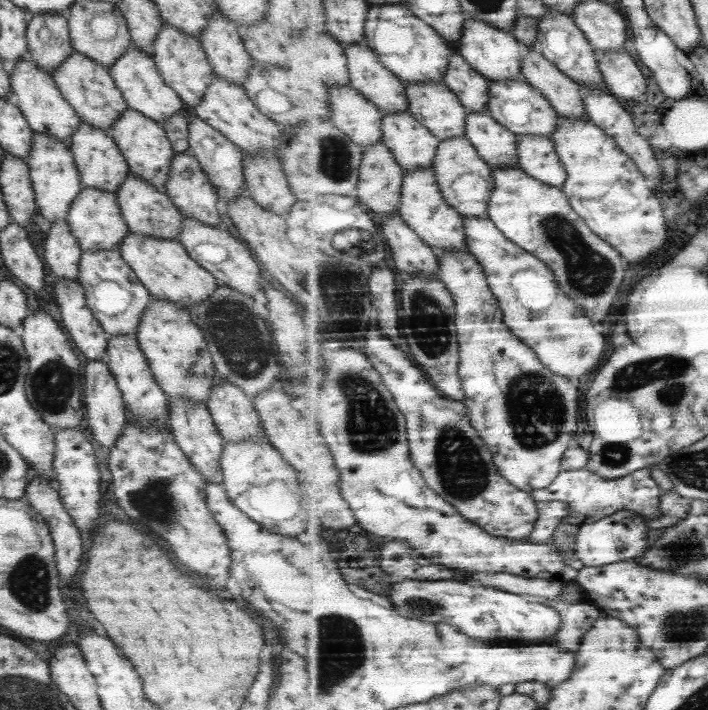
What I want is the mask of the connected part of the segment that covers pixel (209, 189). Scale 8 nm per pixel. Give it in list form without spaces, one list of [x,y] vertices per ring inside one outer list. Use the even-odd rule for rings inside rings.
[[[188,150],[175,153],[168,179],[166,179],[166,194],[183,217],[200,220],[210,226],[223,225],[220,212],[217,210],[218,195],[214,185],[210,184],[206,173],[200,169],[200,164]],[[182,172],[190,172],[186,178]]]

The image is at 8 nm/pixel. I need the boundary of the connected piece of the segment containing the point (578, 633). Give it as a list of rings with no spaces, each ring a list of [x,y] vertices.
[[[581,602],[569,607],[560,607],[559,611],[562,612],[562,632],[557,637],[557,648],[578,654],[584,637],[600,620],[602,610]]]

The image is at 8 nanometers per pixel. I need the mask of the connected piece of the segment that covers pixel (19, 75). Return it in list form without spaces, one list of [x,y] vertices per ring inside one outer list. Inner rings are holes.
[[[29,56],[23,57],[22,60],[12,65],[9,68],[9,75],[11,78],[10,103],[20,109],[32,133],[40,133],[40,135],[52,137],[60,145],[70,143],[70,138],[76,133],[81,119],[70,104],[67,104],[66,100],[64,100],[52,75],[38,68],[37,64]]]

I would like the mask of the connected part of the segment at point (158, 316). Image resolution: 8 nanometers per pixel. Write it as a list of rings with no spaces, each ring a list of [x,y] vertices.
[[[169,300],[152,301],[146,307],[139,320],[135,334],[141,351],[147,358],[158,387],[168,397],[185,396],[190,400],[206,403],[210,389],[218,382],[211,354],[201,329],[193,322],[178,324],[178,306]]]

